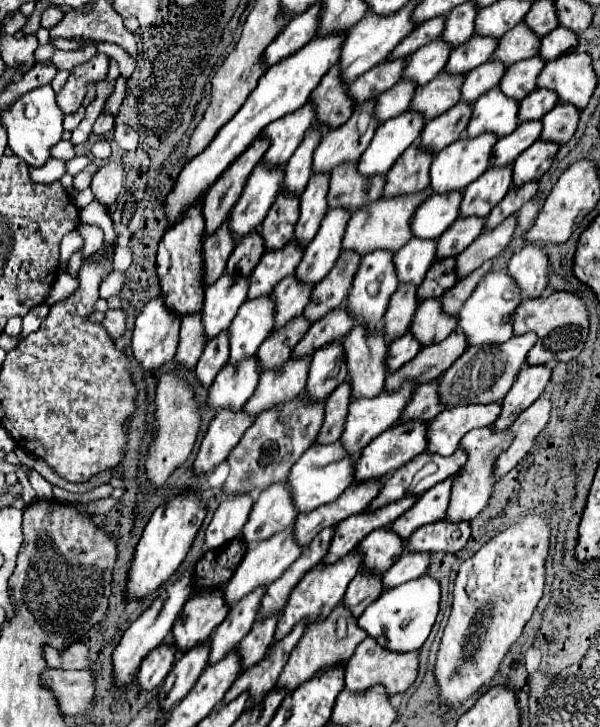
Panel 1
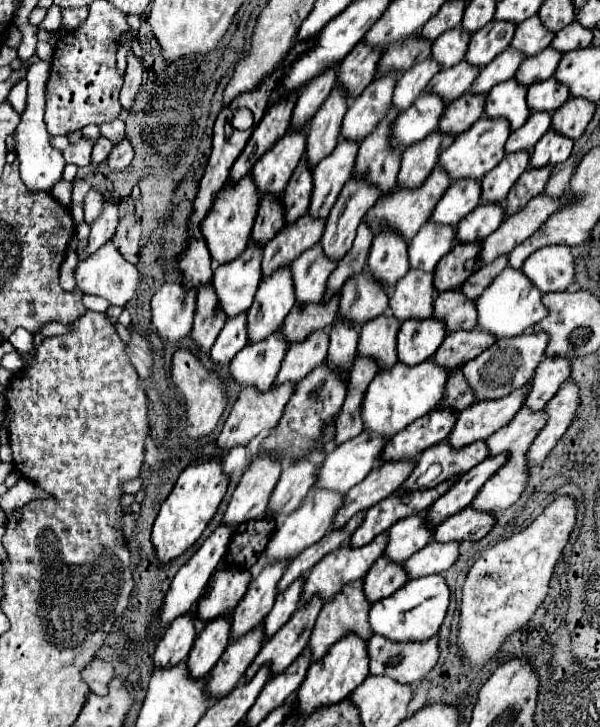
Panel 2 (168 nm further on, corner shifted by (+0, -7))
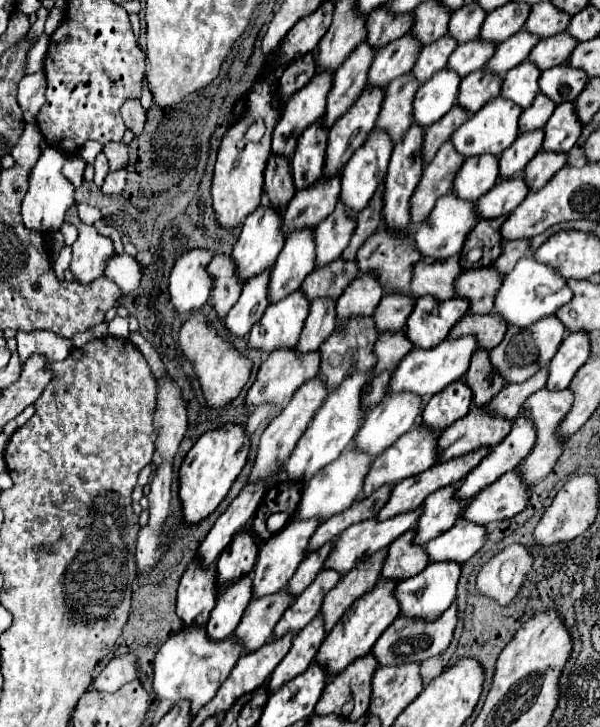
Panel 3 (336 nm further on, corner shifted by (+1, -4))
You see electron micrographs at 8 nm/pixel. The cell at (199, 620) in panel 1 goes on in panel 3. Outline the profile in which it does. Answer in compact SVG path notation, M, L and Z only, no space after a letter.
M250 531L234 533L230 545L222 551L216 563L218 583L230 583L250 573L258 557L258 547L258 539L254 539Z

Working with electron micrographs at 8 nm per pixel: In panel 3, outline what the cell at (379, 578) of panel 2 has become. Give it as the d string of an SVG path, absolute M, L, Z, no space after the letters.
M410 529L390 545L390 553L386 557L382 577L408 579L418 575L418 571L422 571L430 563L430 559L426 559L426 551L422 551L424 545L414 547L414 543L410 543L412 537L414 537L414 531Z

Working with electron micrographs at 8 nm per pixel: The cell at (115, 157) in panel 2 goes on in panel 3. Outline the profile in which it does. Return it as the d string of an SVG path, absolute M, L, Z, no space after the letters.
M120 169L120 171L110 173L106 177L106 181L102 185L102 193L104 195L118 195L118 193L122 193L124 185L126 185L126 169Z

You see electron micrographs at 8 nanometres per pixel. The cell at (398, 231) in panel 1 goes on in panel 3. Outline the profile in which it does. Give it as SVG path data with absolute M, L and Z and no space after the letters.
M446 141L438 149L432 163L424 165L422 179L410 199L412 223L416 223L416 225L422 223L422 219L426 219L426 215L430 215L430 211L434 209L434 203L442 195L450 193L454 177L460 171L462 163L464 163L464 159L458 155L458 151L454 151L454 145L450 141Z

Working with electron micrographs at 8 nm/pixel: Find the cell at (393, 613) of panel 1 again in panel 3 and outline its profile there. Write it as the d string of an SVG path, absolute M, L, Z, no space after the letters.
M430 563L422 573L400 581L396 591L394 591L396 599L400 603L400 615L402 617L434 621L454 601L460 573L462 573L462 565L460 563Z

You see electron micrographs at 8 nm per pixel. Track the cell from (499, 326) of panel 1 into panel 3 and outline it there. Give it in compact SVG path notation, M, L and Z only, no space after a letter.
M522 257L516 263L514 271L510 271L504 277L502 287L496 293L494 313L504 317L510 325L528 327L548 315L554 315L554 311L558 311L558 307L566 305L572 299L572 295L574 293L570 291L566 279L562 279L562 275L558 275L558 271L554 271L554 267L550 267L546 263L538 263L534 257Z

